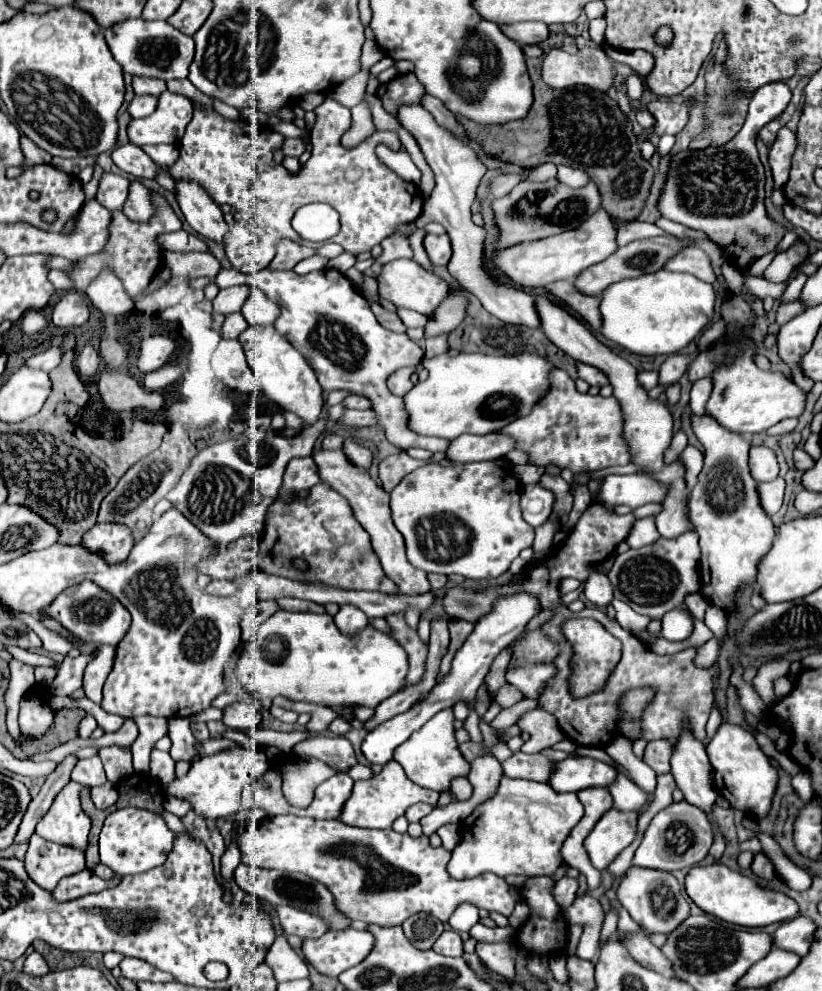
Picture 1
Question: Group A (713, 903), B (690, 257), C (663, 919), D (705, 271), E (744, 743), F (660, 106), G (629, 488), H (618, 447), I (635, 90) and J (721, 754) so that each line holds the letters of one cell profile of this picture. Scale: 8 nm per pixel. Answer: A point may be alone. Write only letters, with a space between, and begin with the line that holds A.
A
B D
C
E J
F
G
H
I

